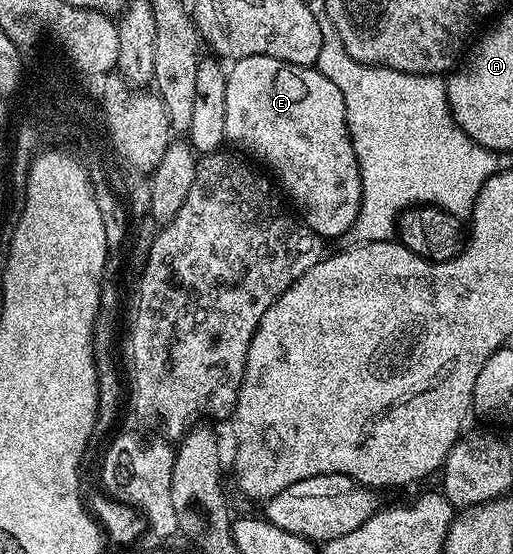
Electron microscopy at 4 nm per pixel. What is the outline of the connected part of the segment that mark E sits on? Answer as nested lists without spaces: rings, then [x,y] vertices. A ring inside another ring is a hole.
[[[270,55],[237,57],[231,65],[226,79],[227,140],[253,153],[265,165],[265,170],[272,169],[271,176],[284,184],[285,191],[297,205],[295,208],[302,214],[304,224],[309,225],[320,237],[331,239],[347,234],[358,219],[362,179],[348,134],[342,91],[338,91],[338,87],[334,87],[334,83],[330,83],[330,79],[326,79],[326,75],[322,75],[315,67],[286,63]]]

